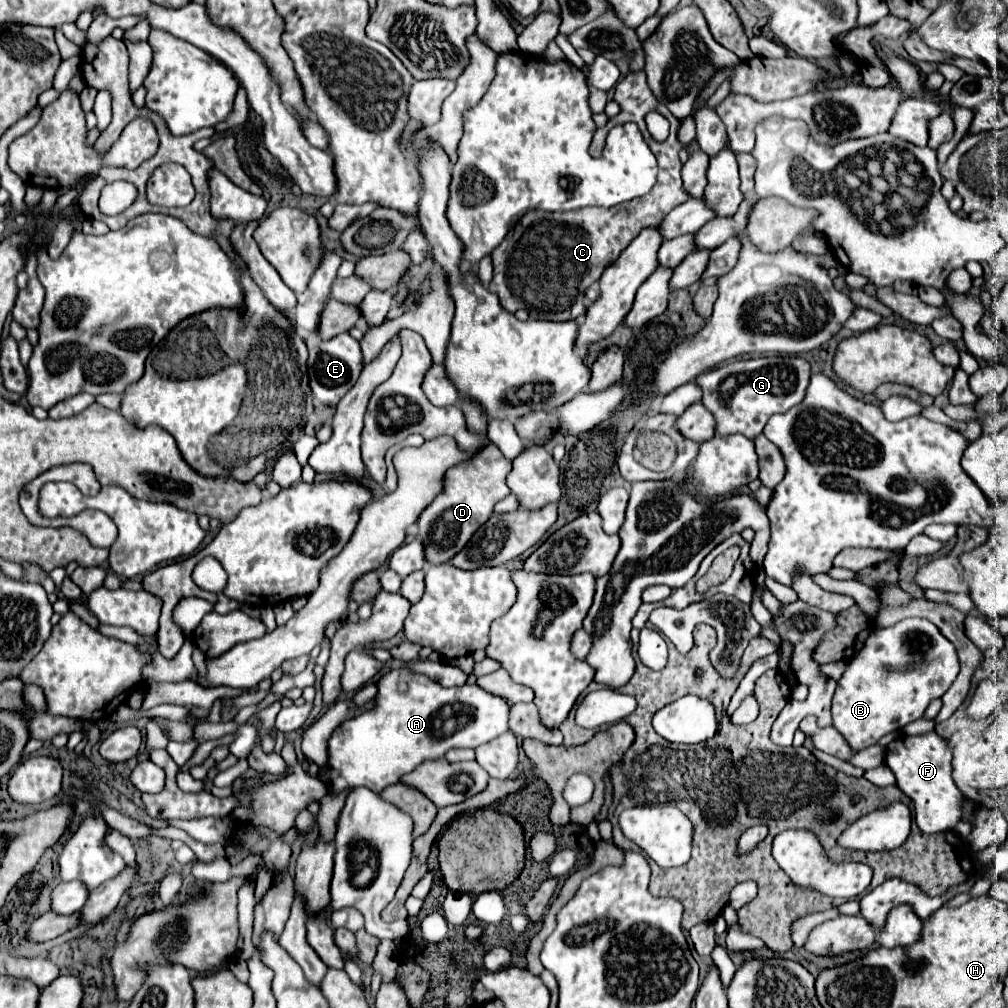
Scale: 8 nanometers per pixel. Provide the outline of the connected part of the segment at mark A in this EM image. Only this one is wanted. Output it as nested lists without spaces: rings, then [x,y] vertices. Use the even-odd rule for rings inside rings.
[[[402,667],[402,669],[392,669],[392,671],[388,671],[386,675],[382,675],[382,677],[376,681],[376,687],[378,687],[378,693],[376,693],[376,707],[370,709],[368,713],[362,713],[360,717],[356,717],[356,719],[352,719],[352,721],[344,721],[344,723],[334,731],[334,735],[332,735],[330,741],[328,741],[330,759],[328,759],[328,765],[322,767],[322,773],[324,773],[324,779],[322,779],[322,781],[328,785],[328,789],[336,789],[336,791],[338,791],[338,789],[365,786],[379,793],[387,786],[398,783],[398,779],[400,779],[404,773],[414,771],[422,761],[428,761],[428,759],[442,759],[442,757],[446,755],[446,751],[448,751],[448,749],[454,749],[454,747],[472,747],[472,749],[474,749],[474,747],[478,747],[478,745],[482,745],[482,743],[492,741],[494,737],[502,735],[504,731],[508,731],[508,709],[510,709],[508,703],[506,703],[504,699],[500,699],[500,697],[496,697],[496,695],[492,695],[492,693],[480,689],[476,683],[474,683],[474,685],[464,683],[464,685],[460,685],[460,687],[450,687],[450,689],[448,689],[448,687],[442,687],[438,681],[432,681],[430,677],[424,677],[422,673],[412,673],[410,669]]]

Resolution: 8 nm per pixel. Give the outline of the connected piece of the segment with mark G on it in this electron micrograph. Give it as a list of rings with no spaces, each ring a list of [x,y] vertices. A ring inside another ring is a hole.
[[[758,357],[748,361],[730,361],[702,373],[696,383],[702,387],[702,403],[716,417],[716,435],[744,433],[754,439],[762,433],[772,413],[784,413],[798,405],[810,381],[810,363],[802,357]]]

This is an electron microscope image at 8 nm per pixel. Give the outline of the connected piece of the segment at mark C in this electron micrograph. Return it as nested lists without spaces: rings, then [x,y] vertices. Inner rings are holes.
[[[644,71],[628,73],[622,81],[618,81],[614,91],[614,101],[620,103],[620,113],[614,119],[596,130],[589,153],[599,158],[605,147],[608,132],[616,123],[634,121],[654,157],[658,159],[658,181],[644,197],[630,201],[628,205],[618,205],[612,209],[576,209],[568,213],[544,213],[540,209],[528,211],[504,237],[504,241],[492,253],[494,263],[494,279],[490,281],[490,291],[500,297],[500,305],[514,313],[518,309],[528,309],[532,319],[548,319],[548,321],[574,321],[584,315],[584,291],[600,279],[600,273],[606,265],[618,259],[618,255],[628,247],[628,243],[644,229],[652,225],[660,225],[660,221],[674,209],[676,205],[688,199],[682,189],[680,169],[682,163],[678,153],[684,149],[684,143],[678,139],[680,121],[654,97],[650,87],[646,85]],[[650,111],[662,113],[670,121],[670,137],[664,143],[658,143],[650,137],[644,115]]]

